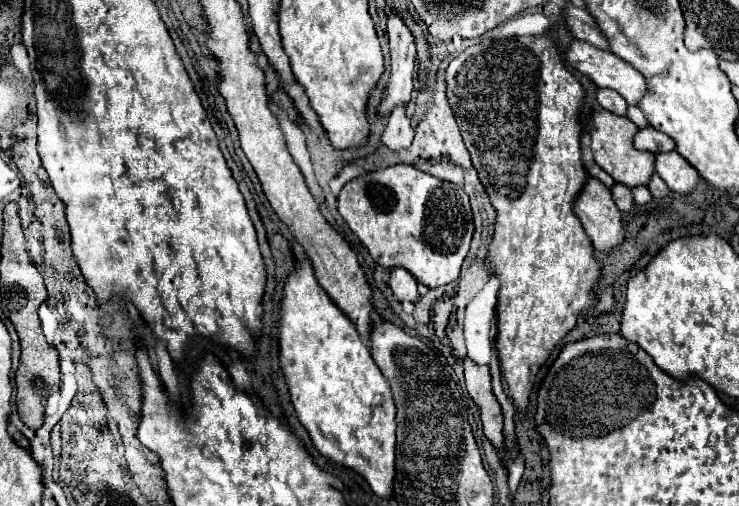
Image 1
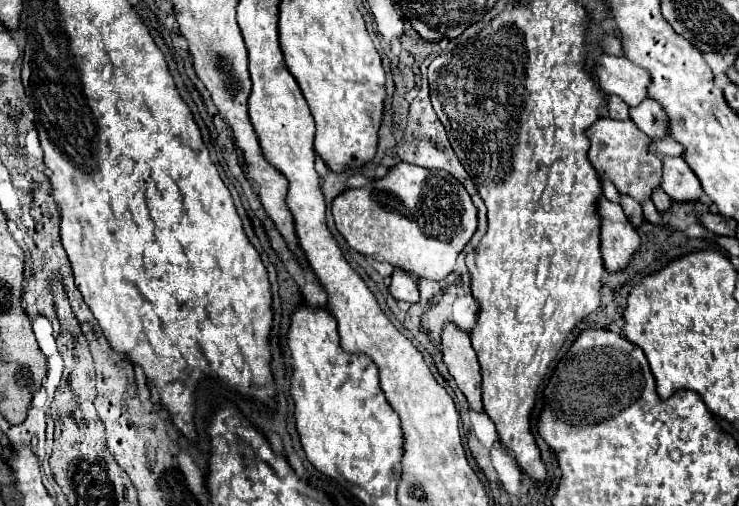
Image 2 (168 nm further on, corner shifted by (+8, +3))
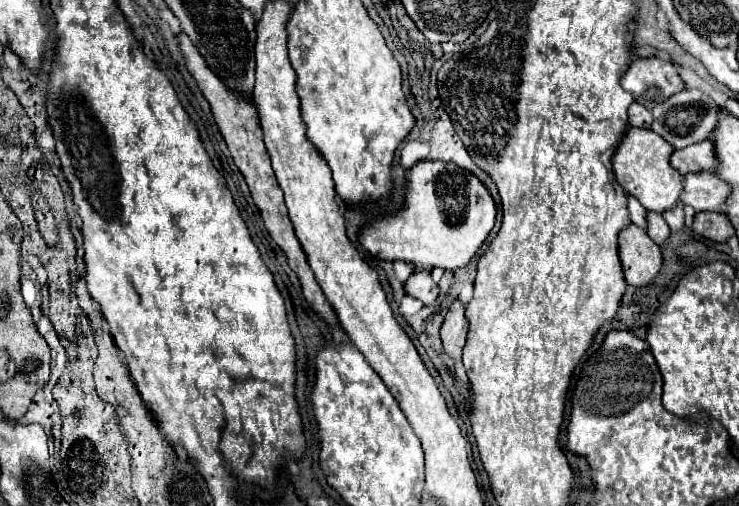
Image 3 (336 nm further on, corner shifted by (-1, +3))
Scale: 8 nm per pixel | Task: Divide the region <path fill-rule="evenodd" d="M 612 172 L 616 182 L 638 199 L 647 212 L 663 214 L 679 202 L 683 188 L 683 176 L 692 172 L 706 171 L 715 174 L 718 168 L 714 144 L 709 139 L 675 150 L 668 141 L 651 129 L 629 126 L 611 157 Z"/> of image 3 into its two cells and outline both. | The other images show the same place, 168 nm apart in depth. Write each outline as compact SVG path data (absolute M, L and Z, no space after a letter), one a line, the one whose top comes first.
M629 126L611 157L611 167L616 182L626 194L636 197L647 212L663 214L666 209L679 202L683 175L670 165L669 157L674 150L668 141L659 137L650 128Z
M709 139L674 150L669 157L669 161L670 165L675 167L683 176L701 171L715 174L718 168L714 144Z

